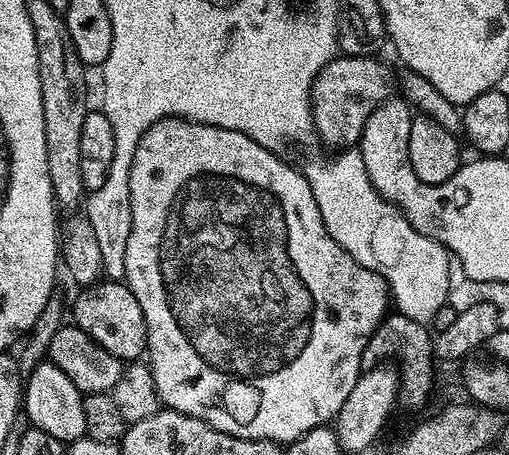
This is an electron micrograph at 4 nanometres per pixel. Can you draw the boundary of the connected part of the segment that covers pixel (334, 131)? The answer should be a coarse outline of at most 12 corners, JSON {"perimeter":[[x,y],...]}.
{"perimeter":[[338,55],[313,83],[313,127],[349,150],[395,92],[372,56]]}

